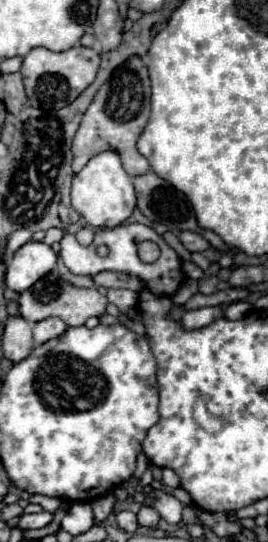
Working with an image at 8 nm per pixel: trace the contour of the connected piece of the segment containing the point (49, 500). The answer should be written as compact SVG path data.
M31 495L29 497L29 501L31 503L39 504L45 511L49 511L49 513L55 513L55 511L59 511L61 507L63 507L63 501L61 499L57 499L57 497L45 497L45 495Z

